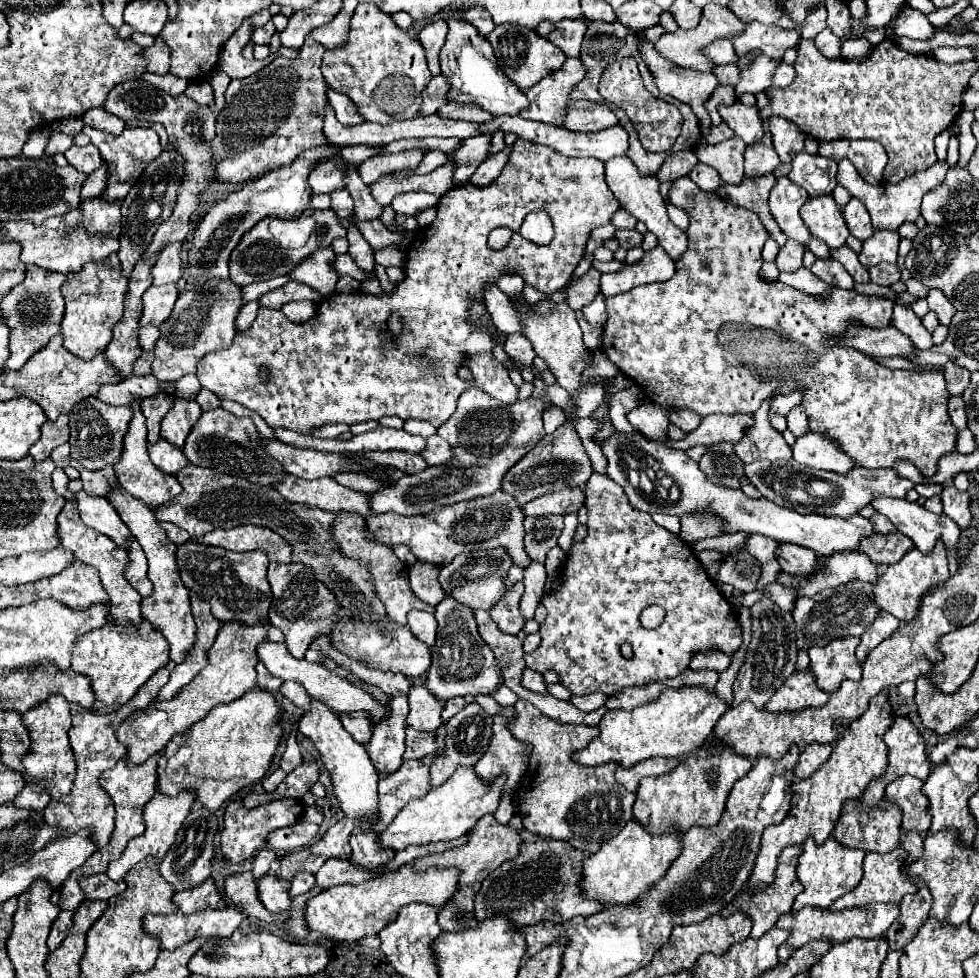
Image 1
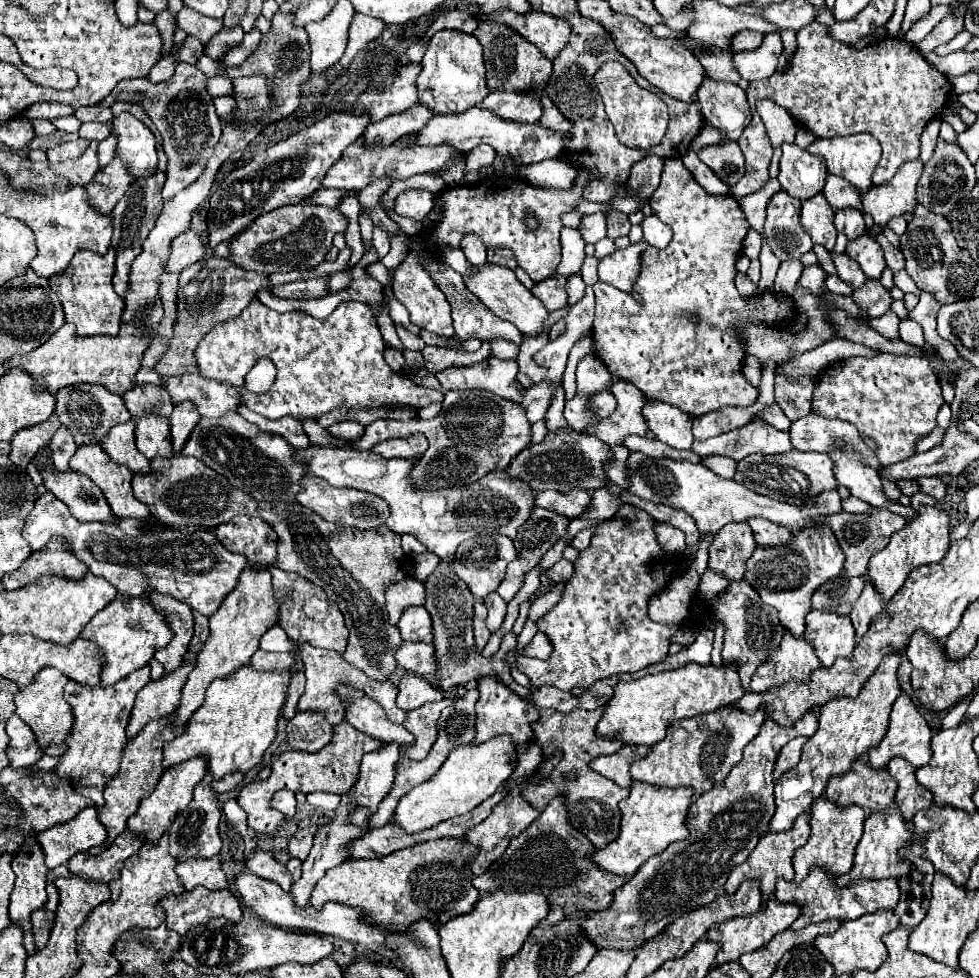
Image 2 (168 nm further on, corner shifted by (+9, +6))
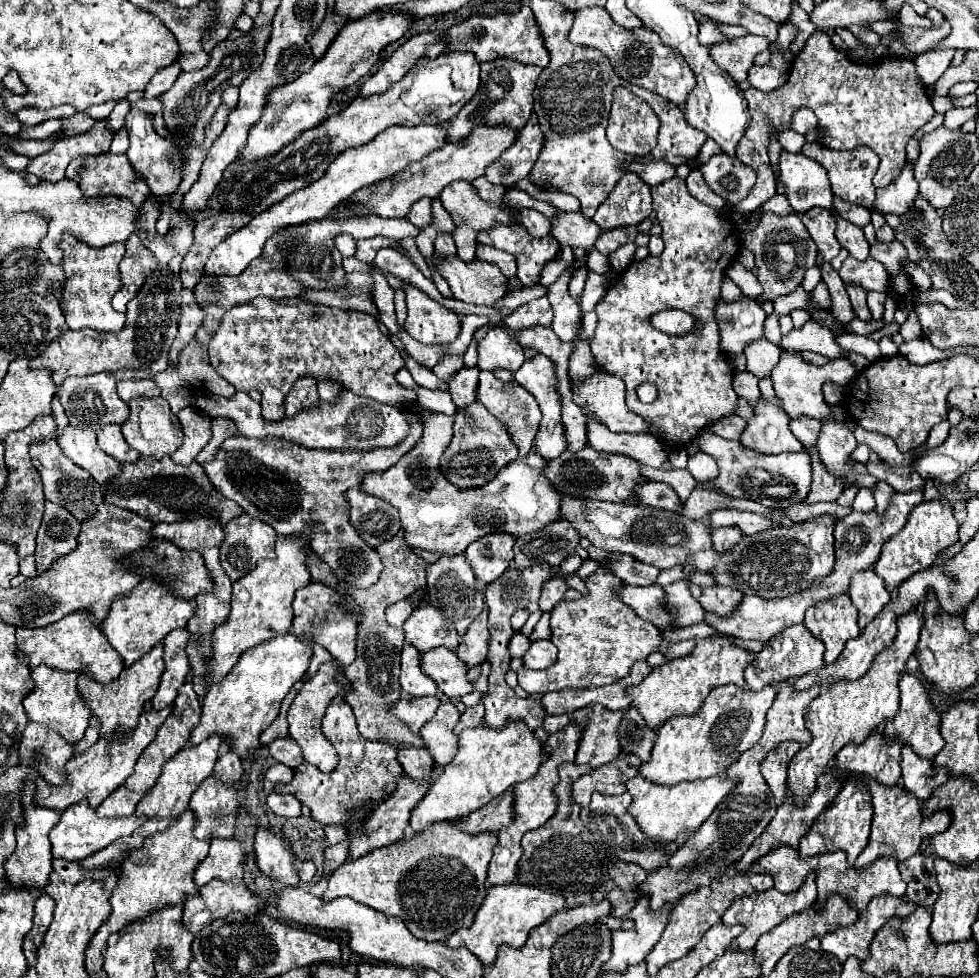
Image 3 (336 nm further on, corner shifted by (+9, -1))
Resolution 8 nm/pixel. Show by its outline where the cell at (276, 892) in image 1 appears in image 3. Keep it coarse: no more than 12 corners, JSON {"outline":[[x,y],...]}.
{"outline":[[274,828],[256,832],[256,866],[264,876],[298,886],[292,850]]}

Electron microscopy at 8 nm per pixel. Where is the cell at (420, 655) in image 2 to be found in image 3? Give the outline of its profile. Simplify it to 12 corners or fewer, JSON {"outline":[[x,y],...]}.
{"outline":[[454,650],[422,654],[420,668],[450,698],[472,692]]}

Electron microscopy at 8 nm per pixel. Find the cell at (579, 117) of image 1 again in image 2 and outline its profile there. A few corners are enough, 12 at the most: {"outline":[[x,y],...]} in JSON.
{"outline":[[546,95],[542,103],[542,127],[568,133],[572,123],[554,107]]}

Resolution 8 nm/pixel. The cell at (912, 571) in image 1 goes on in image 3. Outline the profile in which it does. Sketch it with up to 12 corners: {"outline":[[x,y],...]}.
{"outline":[[940,500],[910,512],[874,572],[894,592],[958,542]]}

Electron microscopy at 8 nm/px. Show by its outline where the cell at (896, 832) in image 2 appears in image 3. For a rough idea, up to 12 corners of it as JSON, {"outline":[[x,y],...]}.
{"outline":[[870,782],[874,806],[868,846],[856,870],[878,858],[904,862],[924,838],[950,824],[924,818],[900,786]]}

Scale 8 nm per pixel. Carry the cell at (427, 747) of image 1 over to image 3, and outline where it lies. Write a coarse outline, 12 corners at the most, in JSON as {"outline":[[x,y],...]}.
{"outline":[[450,700],[420,728],[436,766],[458,750],[452,734],[460,712]]}

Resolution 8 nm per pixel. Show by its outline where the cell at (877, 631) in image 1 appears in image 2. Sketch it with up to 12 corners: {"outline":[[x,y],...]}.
{"outline":[[870,579],[850,611],[858,637],[886,603]]}

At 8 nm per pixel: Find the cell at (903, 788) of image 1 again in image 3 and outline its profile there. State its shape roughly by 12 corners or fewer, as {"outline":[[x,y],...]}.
{"outline":[[902,748],[904,790],[926,802],[946,774],[934,774],[932,760]]}

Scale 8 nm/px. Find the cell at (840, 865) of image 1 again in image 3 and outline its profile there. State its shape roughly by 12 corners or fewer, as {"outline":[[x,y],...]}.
{"outline":[[846,782],[802,836],[800,858],[866,848],[868,786]]}

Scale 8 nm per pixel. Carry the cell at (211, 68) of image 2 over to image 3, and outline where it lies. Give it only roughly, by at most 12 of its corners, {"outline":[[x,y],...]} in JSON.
{"outline":[[180,54],[182,70],[200,70],[210,54]]}

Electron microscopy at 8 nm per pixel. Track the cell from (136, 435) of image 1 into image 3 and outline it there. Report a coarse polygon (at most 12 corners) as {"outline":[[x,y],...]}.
{"outline":[[118,424],[96,432],[98,446],[118,462],[138,462]]}

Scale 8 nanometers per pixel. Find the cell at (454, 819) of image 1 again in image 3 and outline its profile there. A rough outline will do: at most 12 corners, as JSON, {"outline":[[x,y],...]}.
{"outline":[[522,722],[458,736],[410,810],[410,830],[472,814],[534,776],[542,742]]}

